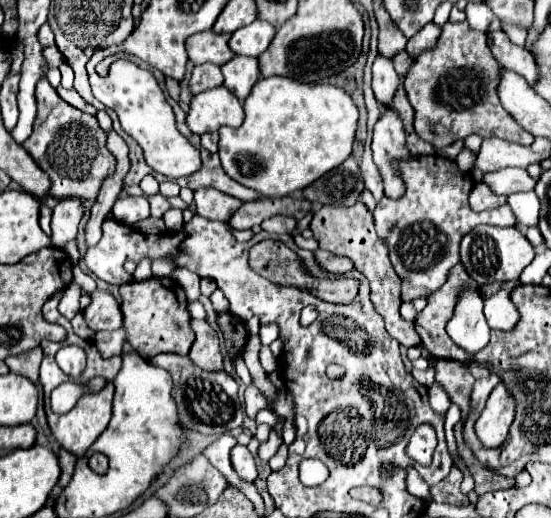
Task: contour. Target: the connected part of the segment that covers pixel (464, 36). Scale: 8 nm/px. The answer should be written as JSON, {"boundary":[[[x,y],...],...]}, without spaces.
{"boundary":[[[445,22],[437,44],[429,50],[423,50],[413,60],[411,68],[405,74],[405,92],[407,92],[407,98],[413,106],[413,110],[415,110],[415,132],[421,140],[433,144],[435,150],[443,150],[449,144],[453,144],[455,140],[467,138],[469,134],[481,134],[483,138],[495,136],[495,138],[503,138],[503,140],[517,142],[517,144],[531,144],[533,142],[533,134],[523,130],[511,118],[511,114],[507,114],[503,110],[503,106],[499,104],[497,80],[499,80],[501,66],[491,56],[487,38],[489,36],[485,32],[477,32],[477,30],[469,28],[467,22],[459,22],[459,24]]]}

